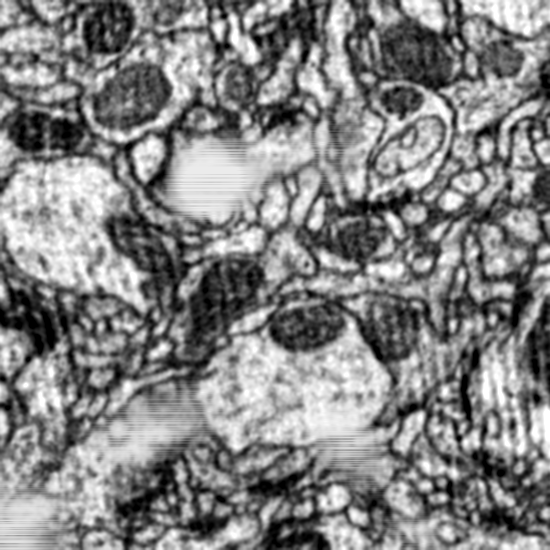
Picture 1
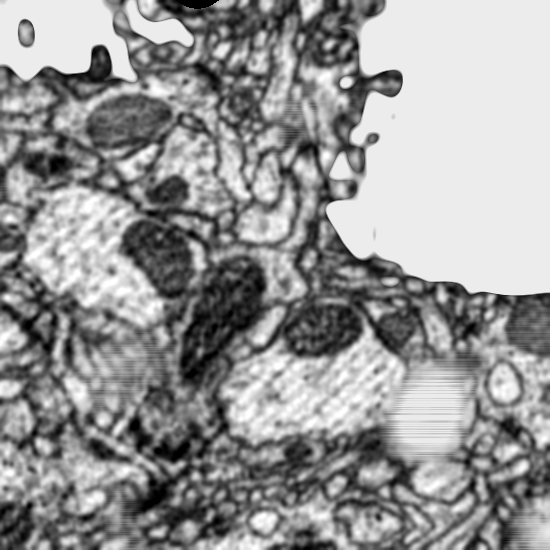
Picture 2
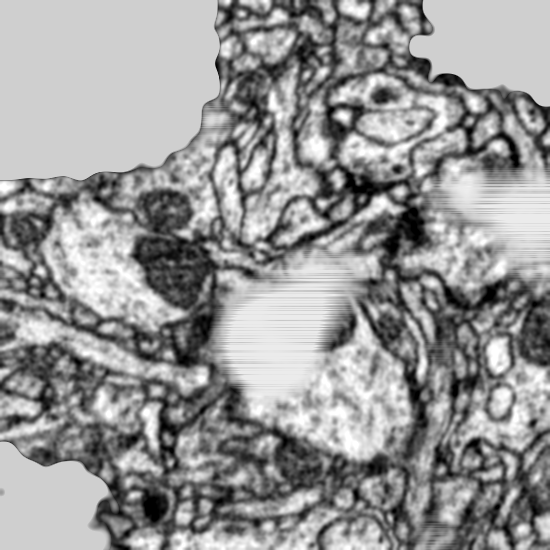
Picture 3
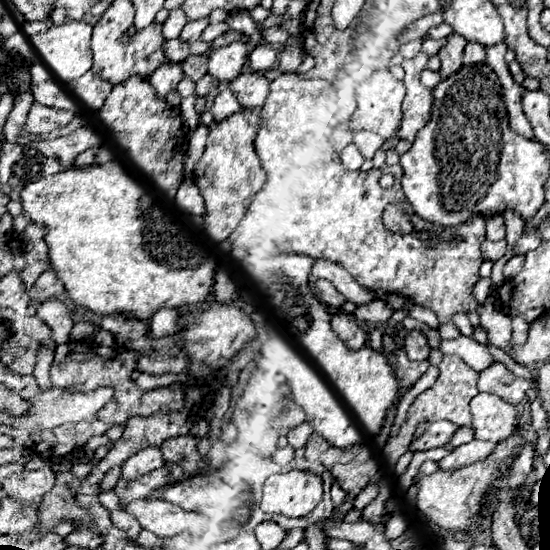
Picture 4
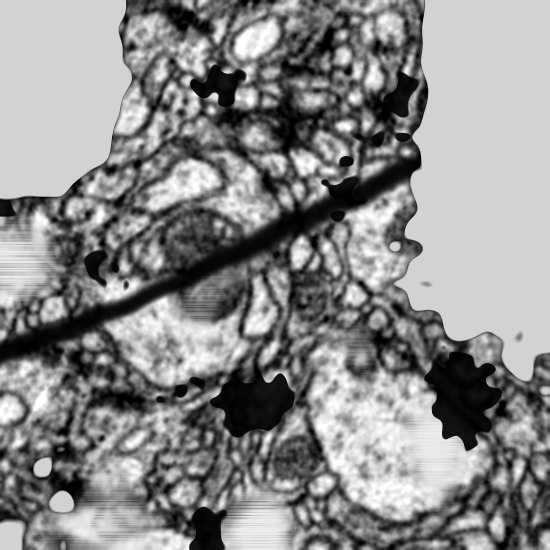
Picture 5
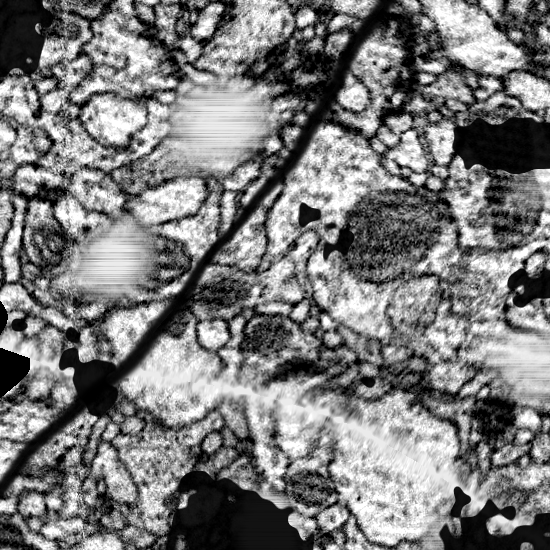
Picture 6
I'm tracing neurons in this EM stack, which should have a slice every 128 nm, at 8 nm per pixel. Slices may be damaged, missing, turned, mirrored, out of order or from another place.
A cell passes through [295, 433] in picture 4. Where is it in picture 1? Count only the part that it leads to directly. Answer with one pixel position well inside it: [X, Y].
[333, 499]

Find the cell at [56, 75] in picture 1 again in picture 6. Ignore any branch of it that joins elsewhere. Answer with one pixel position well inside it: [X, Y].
[109, 120]

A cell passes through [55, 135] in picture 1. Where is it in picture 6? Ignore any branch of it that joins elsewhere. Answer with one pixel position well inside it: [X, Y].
[179, 199]

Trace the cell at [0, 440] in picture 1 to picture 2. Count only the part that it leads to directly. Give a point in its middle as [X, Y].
[18, 421]

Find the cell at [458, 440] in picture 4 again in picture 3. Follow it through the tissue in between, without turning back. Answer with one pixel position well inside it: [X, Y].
[497, 474]

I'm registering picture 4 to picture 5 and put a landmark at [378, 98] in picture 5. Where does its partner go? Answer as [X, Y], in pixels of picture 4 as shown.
[309, 31]

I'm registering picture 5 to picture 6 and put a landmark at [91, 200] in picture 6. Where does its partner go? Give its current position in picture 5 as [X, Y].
[113, 194]

